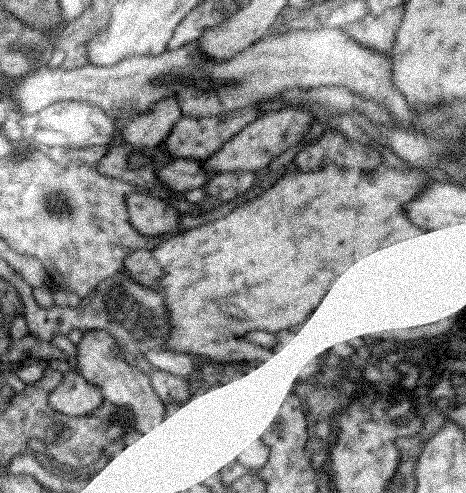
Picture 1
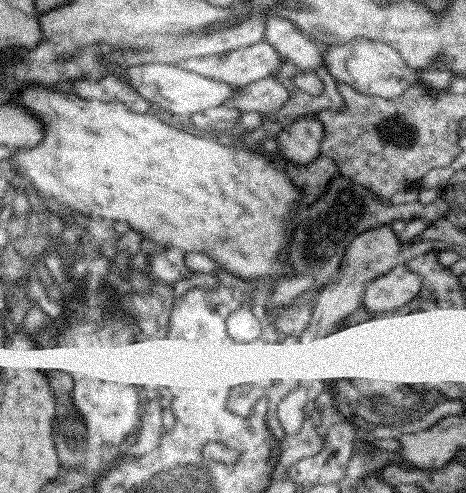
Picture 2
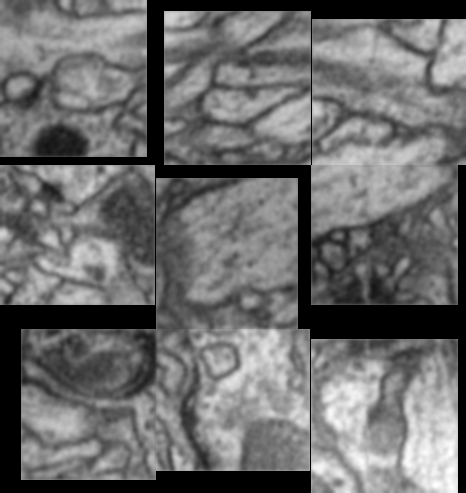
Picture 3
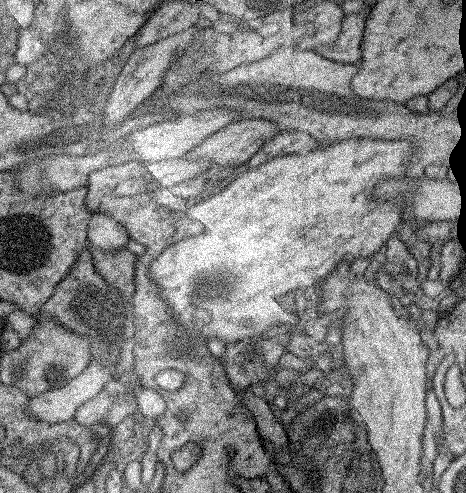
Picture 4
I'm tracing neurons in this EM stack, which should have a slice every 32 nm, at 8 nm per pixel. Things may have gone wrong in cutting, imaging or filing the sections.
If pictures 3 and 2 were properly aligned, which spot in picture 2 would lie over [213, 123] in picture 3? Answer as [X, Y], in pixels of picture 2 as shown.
[262, 79]

